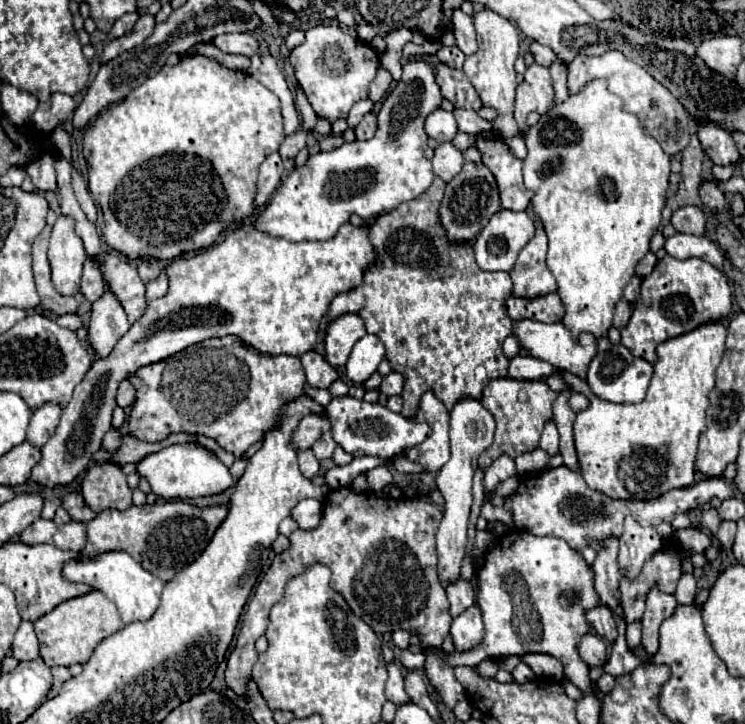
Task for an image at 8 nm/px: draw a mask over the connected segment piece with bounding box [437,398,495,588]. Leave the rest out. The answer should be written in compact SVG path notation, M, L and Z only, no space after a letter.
M463 398L451 408L451 458L437 472L437 488L445 498L443 520L437 530L437 558L439 558L437 574L443 588L453 584L453 580L459 580L459 568L465 558L465 546L467 546L467 520L473 502L473 494L471 494L473 474L477 470L479 454L485 448L489 448L489 444L493 442L493 432L495 432L495 418L479 400Z

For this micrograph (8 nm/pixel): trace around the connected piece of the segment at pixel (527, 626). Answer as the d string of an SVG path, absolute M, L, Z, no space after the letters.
M517 530L509 534L509 542L497 542L493 544L481 558L477 568L479 578L479 592L477 592L477 604L483 612L483 624L485 624L485 638L483 642L469 650L469 652L453 652L452 654L441 651L441 658L449 666L477 666L481 660L491 656L525 656L525 654L549 654L561 660L565 680L575 684L585 694L595 694L599 700L603 700L603 692L599 692L597 682L589 676L589 666L581 660L577 646L581 638L589 632L589 622L585 620L585 612L589 608L595 608L599 604L599 596L593 588L593 572L589 572L587 560L565 540L561 538L537 538L525 530Z

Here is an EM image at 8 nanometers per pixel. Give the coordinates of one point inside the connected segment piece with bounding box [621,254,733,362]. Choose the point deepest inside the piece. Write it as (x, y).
(678, 296)

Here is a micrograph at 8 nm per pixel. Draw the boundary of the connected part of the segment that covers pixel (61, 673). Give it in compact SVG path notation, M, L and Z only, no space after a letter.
M55 666L55 668L51 668L51 672L53 672L53 686L51 686L49 694L47 694L49 698L53 698L61 690L61 686L71 678L71 674L69 674L69 670L65 666Z

